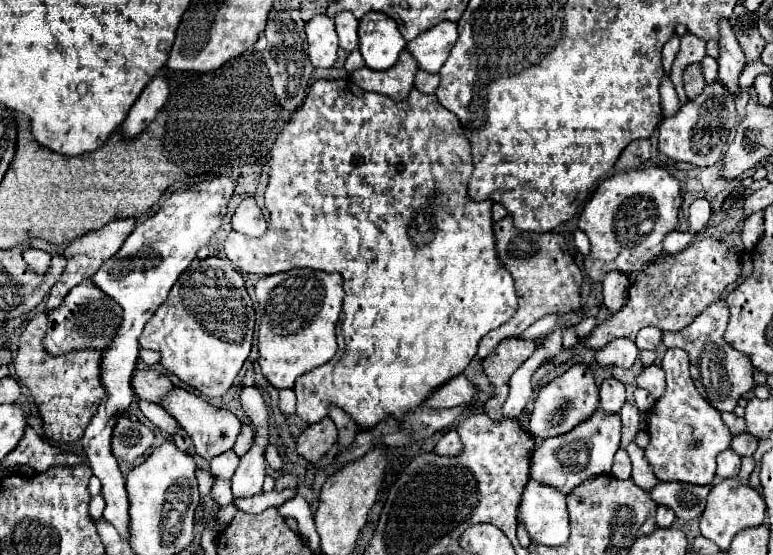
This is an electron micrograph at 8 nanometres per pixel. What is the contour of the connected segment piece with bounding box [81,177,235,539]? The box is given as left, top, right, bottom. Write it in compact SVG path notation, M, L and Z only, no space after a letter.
M211 177L205 183L189 185L189 187L183 187L181 191L175 191L153 217L139 223L139 227L127 237L123 247L111 259L107 259L101 265L101 269L91 277L93 285L99 287L107 297L111 297L123 309L123 319L115 337L101 353L99 379L107 395L101 401L95 419L91 419L91 423L87 425L81 445L93 475L101 479L101 495L105 499L103 519L107 519L107 523L111 523L125 539L129 539L127 535L129 499L127 499L125 479L119 471L119 463L111 453L111 433L117 417L127 413L135 395L129 379L137 363L137 351L139 351L137 339L145 323L153 317L157 307L163 305L163 301L167 299L173 283L191 265L197 251L205 247L211 235L219 229L221 219L225 217L225 211L227 211L227 203L233 195L233 189L235 185L229 177Z

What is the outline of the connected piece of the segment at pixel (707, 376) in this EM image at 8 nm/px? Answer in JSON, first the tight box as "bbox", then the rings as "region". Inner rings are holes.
{"bbox":[663,299,755,411],"region":[[[723,299],[711,303],[689,327],[685,327],[683,331],[669,331],[663,333],[663,345],[667,349],[683,349],[689,355],[691,361],[691,379],[695,383],[695,387],[699,389],[699,393],[703,395],[703,399],[715,407],[717,411],[733,411],[737,401],[755,387],[753,381],[753,369],[751,363],[747,359],[747,355],[739,355],[739,351],[735,351],[729,343],[725,343],[723,339],[723,331],[727,327],[727,319],[729,319],[729,307]]]}

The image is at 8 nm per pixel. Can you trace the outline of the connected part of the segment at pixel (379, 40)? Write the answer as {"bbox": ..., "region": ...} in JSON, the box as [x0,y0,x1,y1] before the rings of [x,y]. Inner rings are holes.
{"bbox":[359,13,407,69],"region":[[[367,13],[359,21],[359,49],[369,69],[393,67],[405,45],[407,41],[401,37],[397,23],[385,13]]]}

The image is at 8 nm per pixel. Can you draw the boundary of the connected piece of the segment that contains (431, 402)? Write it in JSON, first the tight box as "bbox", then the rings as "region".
{"bbox":[425,375,477,407],"region":[[[459,375],[439,387],[427,401],[425,407],[459,407],[459,405],[469,405],[471,399],[477,393],[477,385],[469,381],[465,375]]]}

